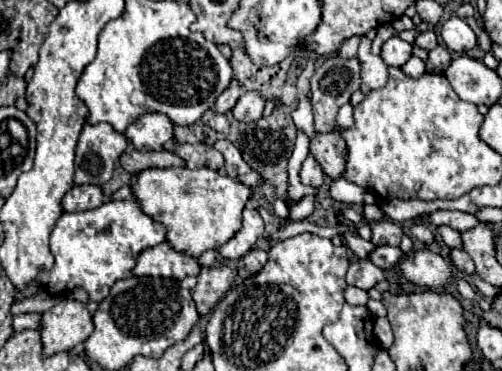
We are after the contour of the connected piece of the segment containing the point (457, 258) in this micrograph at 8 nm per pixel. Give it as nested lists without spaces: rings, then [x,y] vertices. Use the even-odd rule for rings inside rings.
[[[452,250],[450,256],[452,256],[452,264],[454,264],[460,272],[464,272],[466,276],[472,276],[472,274],[474,274],[476,266],[474,266],[472,258],[470,258],[464,250]]]

